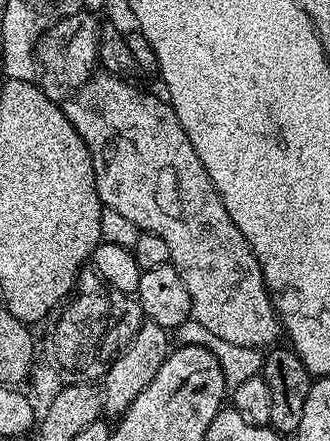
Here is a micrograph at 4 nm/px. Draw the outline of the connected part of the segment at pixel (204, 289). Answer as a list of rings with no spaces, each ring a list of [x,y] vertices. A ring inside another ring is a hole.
[[[94,74],[74,96],[70,96],[68,100],[64,101],[63,107],[71,126],[75,126],[75,130],[79,130],[79,138],[83,138],[83,142],[91,154],[91,162],[95,170],[95,186],[102,205],[115,210],[118,214],[123,214],[124,218],[133,222],[141,232],[154,232],[159,234],[159,238],[163,238],[163,242],[167,242],[169,263],[177,271],[179,278],[183,278],[183,286],[187,286],[187,294],[191,294],[192,319],[197,320],[199,326],[211,330],[211,334],[215,334],[215,338],[223,338],[223,342],[232,342],[234,346],[265,350],[276,345],[278,343],[277,335],[280,337],[283,329],[281,321],[277,318],[277,312],[273,309],[259,262],[255,258],[251,246],[243,238],[243,234],[239,234],[239,226],[235,226],[235,222],[231,222],[231,214],[227,214],[227,206],[223,206],[221,196],[215,190],[203,162],[199,162],[199,154],[195,154],[195,146],[191,146],[191,142],[168,99],[161,97],[160,100],[159,97],[152,96],[151,93],[144,92],[141,88],[136,88],[133,82],[120,76]]]

